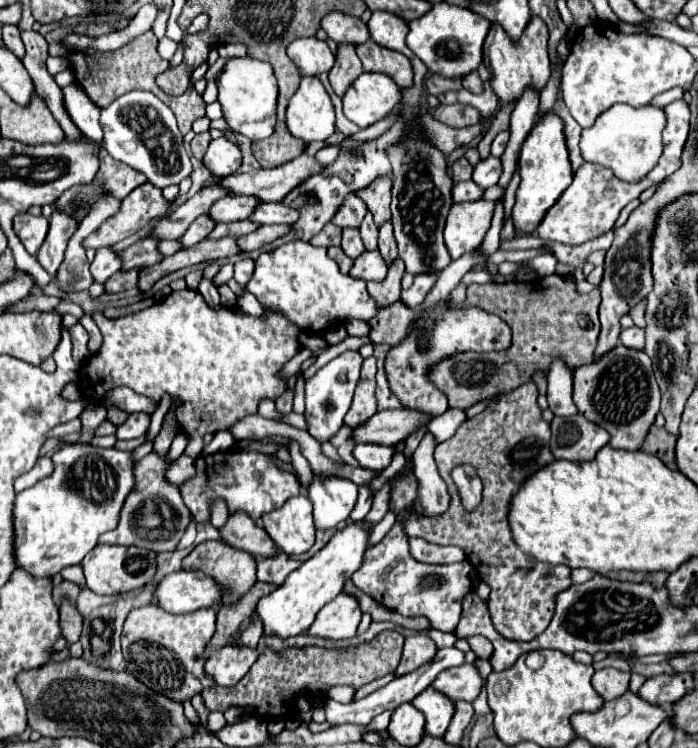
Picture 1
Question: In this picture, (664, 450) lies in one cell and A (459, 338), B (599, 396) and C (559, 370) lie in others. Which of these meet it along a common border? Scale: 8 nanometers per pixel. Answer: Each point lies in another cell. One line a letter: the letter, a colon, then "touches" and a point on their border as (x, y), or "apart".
A: apart
B: touches (645, 436)
C: apart

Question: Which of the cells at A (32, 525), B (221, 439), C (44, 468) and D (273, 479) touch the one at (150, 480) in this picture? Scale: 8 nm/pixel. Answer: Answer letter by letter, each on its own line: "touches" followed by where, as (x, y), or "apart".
A: touches (122, 505)
B: apart
C: apart
D: touches (183, 500)

